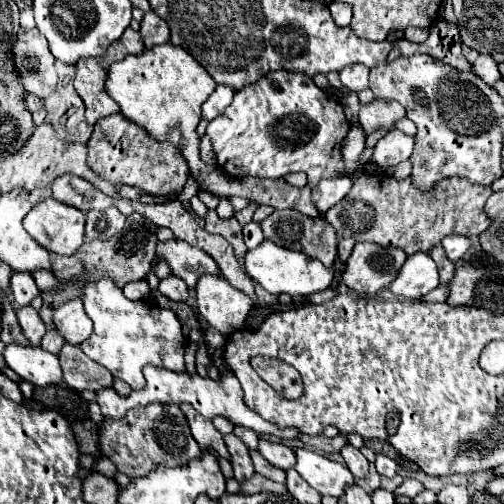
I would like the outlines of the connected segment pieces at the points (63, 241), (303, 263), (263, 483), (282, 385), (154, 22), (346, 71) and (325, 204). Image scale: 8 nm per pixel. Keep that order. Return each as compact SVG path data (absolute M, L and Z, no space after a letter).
M48 197L28 211L24 229L50 253L74 255L84 243L84 221L86 213Z
M262 241L256 249L250 249L244 257L244 269L258 285L262 285L272 295L288 293L288 295L308 297L312 293L328 289L328 285L334 279L334 269L324 267L318 259L314 259L302 251L278 247L272 241Z
M254 475L252 479L248 479L246 483L240 483L242 485L242 493L246 495L254 495L254 493L276 493L276 495L282 495L282 493L288 493L288 489L268 477L262 477L262 475Z
M252 357L250 359L252 369L280 395L284 395L289 400L300 398L304 387L298 371L290 367L288 363L282 363L280 359L270 359L270 357Z
M148 11L144 15L144 21L140 23L140 35L142 35L146 49L168 43L168 39L170 39L170 31L168 31L166 23L158 15L154 15L154 11Z
M348 65L340 71L340 81L346 89L360 93L368 89L368 67L366 65Z
M350 177L322 179L318 183L318 187L312 189L312 203L324 215L330 207L334 207L338 201L342 201L348 195L350 189L352 189L352 179Z

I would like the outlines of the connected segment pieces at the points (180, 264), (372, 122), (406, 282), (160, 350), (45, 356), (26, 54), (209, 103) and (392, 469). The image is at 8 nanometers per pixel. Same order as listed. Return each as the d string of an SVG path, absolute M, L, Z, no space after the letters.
M174 239L168 243L158 243L158 257L162 257L172 267L172 273L184 279L188 287L194 287L198 277L204 273L222 275L218 263L208 253L186 241Z
M374 99L370 105L362 105L358 121L366 135L372 135L378 129L394 129L394 123L406 115L404 107L394 101Z
M414 253L402 265L398 277L388 287L394 295L402 295L406 299L416 299L426 295L428 291L440 285L438 265L428 253Z
M102 277L94 283L84 285L82 303L88 317L94 321L94 331L80 347L92 361L106 367L112 377L126 381L132 389L144 389L144 365L164 367L176 373L186 371L184 351L188 339L182 333L178 317L170 309L128 299L110 277Z
M8 345L4 359L10 369L14 369L24 381L34 383L36 387L46 387L62 381L62 367L58 357L44 351L42 347Z
M38 29L18 35L18 41L14 45L14 57L20 79L26 85L28 93L38 95L40 99L54 93L58 81L54 55L50 53L46 37Z
M218 85L216 91L202 105L202 119L212 121L214 117L218 117L232 103L232 95L234 95L234 89L232 87Z
M378 455L376 457L376 471L382 475L382 477L394 477L396 471L398 471L398 463L388 459L386 455Z

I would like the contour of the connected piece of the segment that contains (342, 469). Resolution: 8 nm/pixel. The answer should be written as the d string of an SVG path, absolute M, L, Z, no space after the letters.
M294 449L296 465L294 469L308 481L310 487L314 487L320 495L332 495L340 497L344 493L346 485L354 483L352 473L346 465L332 461L316 451L310 449Z

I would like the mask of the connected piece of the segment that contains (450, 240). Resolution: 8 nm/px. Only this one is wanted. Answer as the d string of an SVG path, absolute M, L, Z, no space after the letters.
M450 235L450 237L442 239L442 247L444 247L448 259L456 263L470 249L470 239L468 237L460 237L460 235Z

